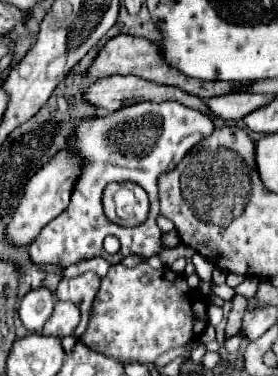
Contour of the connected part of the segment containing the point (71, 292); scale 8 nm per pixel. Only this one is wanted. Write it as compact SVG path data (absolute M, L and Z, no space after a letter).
M85 272L77 278L61 278L55 296L61 302L73 302L81 310L81 321L75 329L74 335L79 338L87 329L91 304L99 290L99 276L93 272Z

